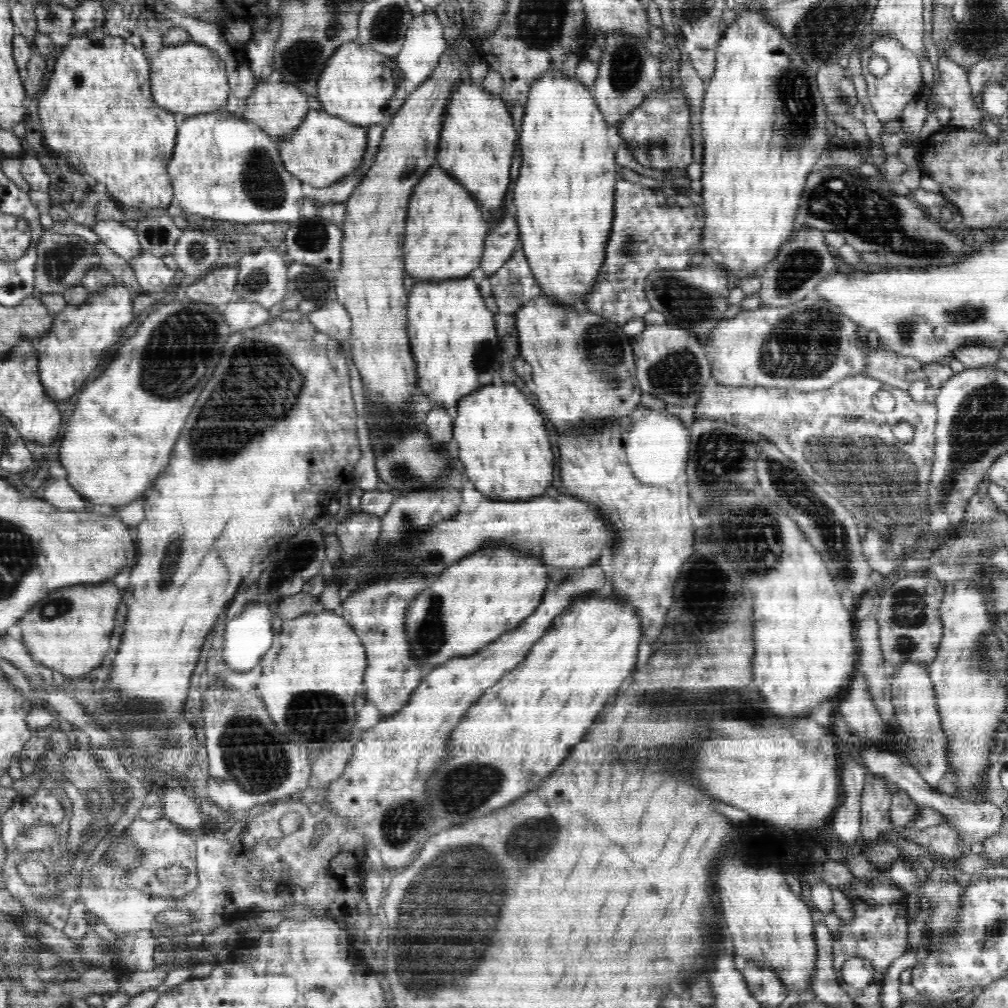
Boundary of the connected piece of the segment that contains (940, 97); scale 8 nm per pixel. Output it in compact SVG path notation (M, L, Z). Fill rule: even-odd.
M938 56L938 68L940 79L935 84L933 102L935 106L941 104L951 110L950 127L962 128L968 131L976 131L984 134L982 118L985 112L979 103L972 99L972 85L970 77L955 60L947 56Z

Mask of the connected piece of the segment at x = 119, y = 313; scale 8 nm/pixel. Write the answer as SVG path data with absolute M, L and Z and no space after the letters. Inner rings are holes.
M116 283L98 292L89 292L84 305L67 305L54 316L53 328L35 342L38 374L46 396L60 402L85 386L86 378L104 360L106 350L120 340L135 318L133 296L126 285Z

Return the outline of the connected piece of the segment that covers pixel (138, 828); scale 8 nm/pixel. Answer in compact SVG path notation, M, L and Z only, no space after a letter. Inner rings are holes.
M164 816L150 822L136 818L127 828L129 834L132 835L132 841L138 843L138 847L140 847L140 851L144 855L142 866L137 866L136 869L130 870L128 874L121 874L121 871L117 870L115 866L107 864L105 858L102 856L99 863L92 865L90 871L91 886L96 888L118 888L120 890L124 890L124 888L136 888L140 892L150 896L163 896L164 898L173 899L183 898L198 886L196 833L183 829ZM172 865L180 865L180 867L184 867L188 871L186 882L182 886L178 886L178 888L171 888L167 884L162 884L157 877L157 870L168 868Z

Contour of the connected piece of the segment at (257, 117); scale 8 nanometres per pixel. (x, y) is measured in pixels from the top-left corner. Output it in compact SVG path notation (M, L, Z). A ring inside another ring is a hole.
M276 78L261 79L252 94L243 100L242 118L258 125L272 139L280 142L290 137L305 120L311 109L309 98L310 96L294 85L283 83Z

